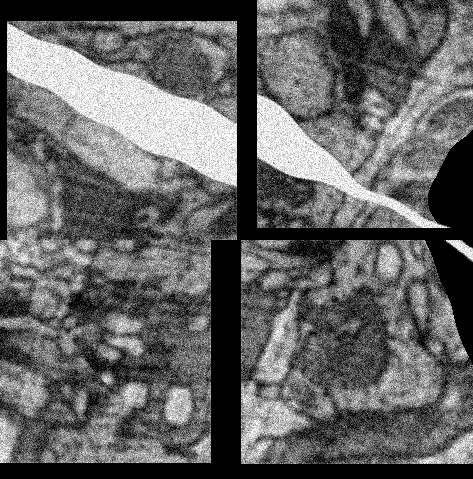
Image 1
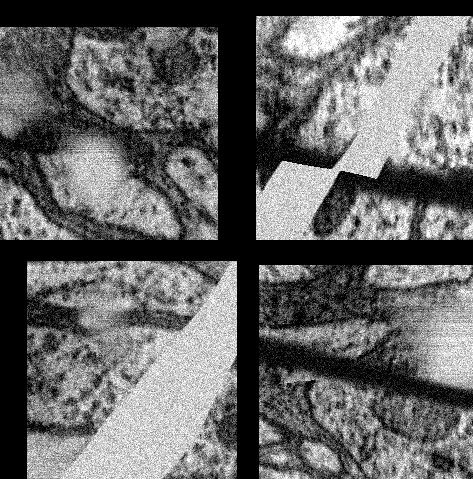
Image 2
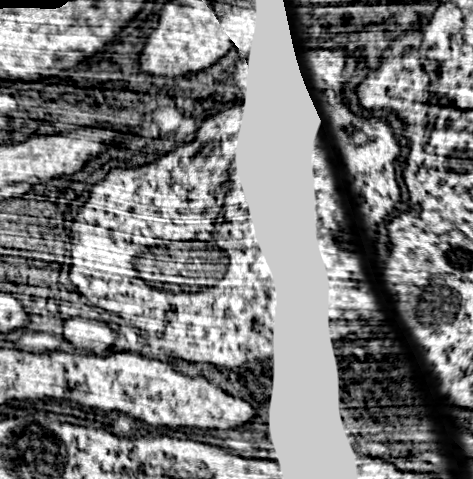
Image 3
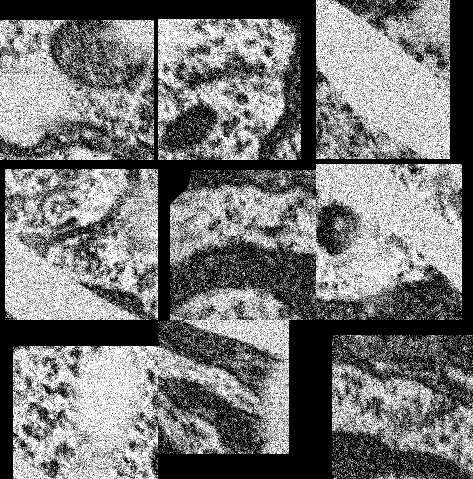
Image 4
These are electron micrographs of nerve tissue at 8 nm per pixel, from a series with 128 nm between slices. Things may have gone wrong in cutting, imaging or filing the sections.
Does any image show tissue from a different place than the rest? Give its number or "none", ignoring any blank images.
1

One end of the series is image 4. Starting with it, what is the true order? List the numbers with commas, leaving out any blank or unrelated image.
4, 3, 2

